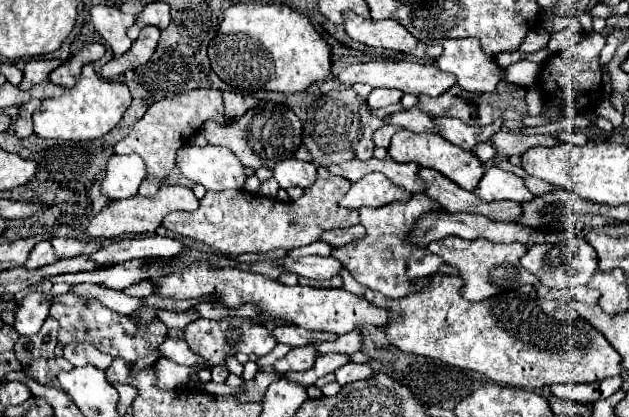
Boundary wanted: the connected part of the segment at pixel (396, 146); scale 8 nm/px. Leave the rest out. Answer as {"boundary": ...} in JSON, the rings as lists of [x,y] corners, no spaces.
{"boundary":[[[402,129],[402,131],[398,131],[392,137],[392,143],[388,147],[388,153],[398,163],[414,161],[420,167],[436,169],[436,171],[440,171],[442,175],[446,175],[450,181],[454,181],[456,185],[460,185],[466,191],[474,191],[476,185],[480,183],[480,177],[484,175],[484,165],[478,161],[478,157],[474,153],[464,151],[458,145],[452,145],[450,141],[446,141],[444,137],[434,135],[434,133],[412,133],[412,131]]]}

